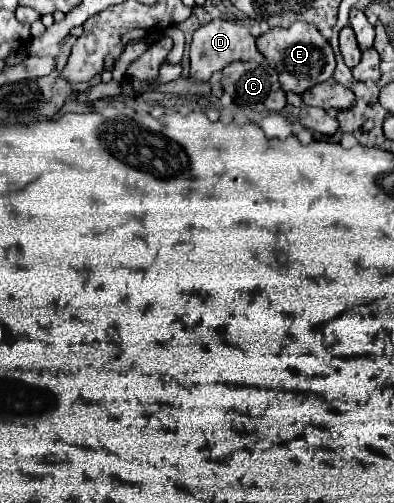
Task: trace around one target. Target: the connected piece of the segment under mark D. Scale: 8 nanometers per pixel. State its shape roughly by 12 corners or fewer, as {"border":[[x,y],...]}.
{"border":[[215,18],[191,42],[191,76],[263,62],[247,26]]}

